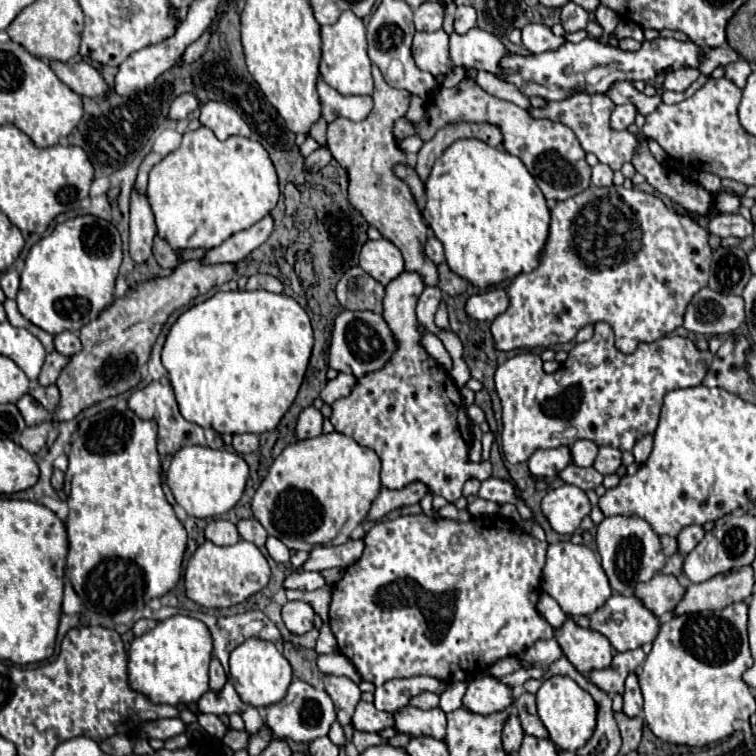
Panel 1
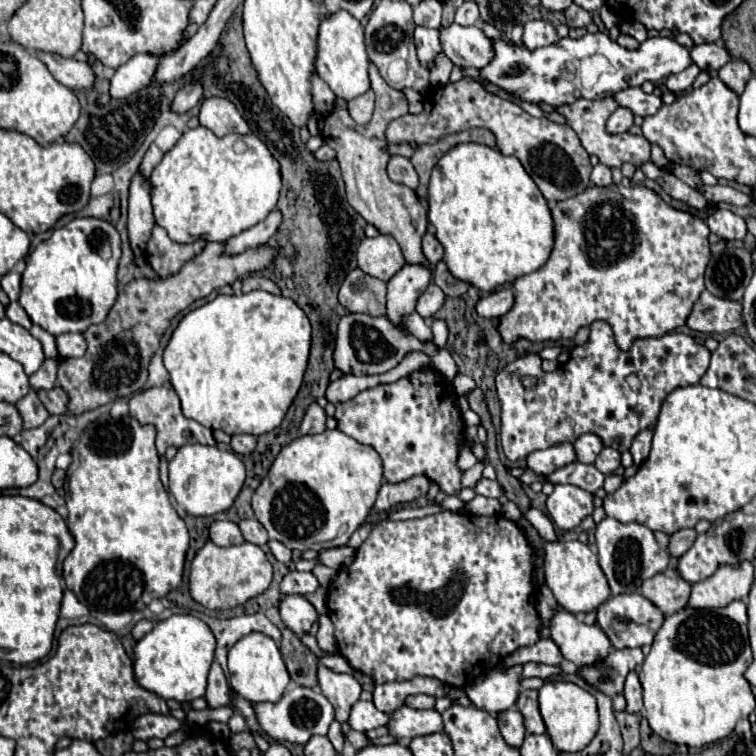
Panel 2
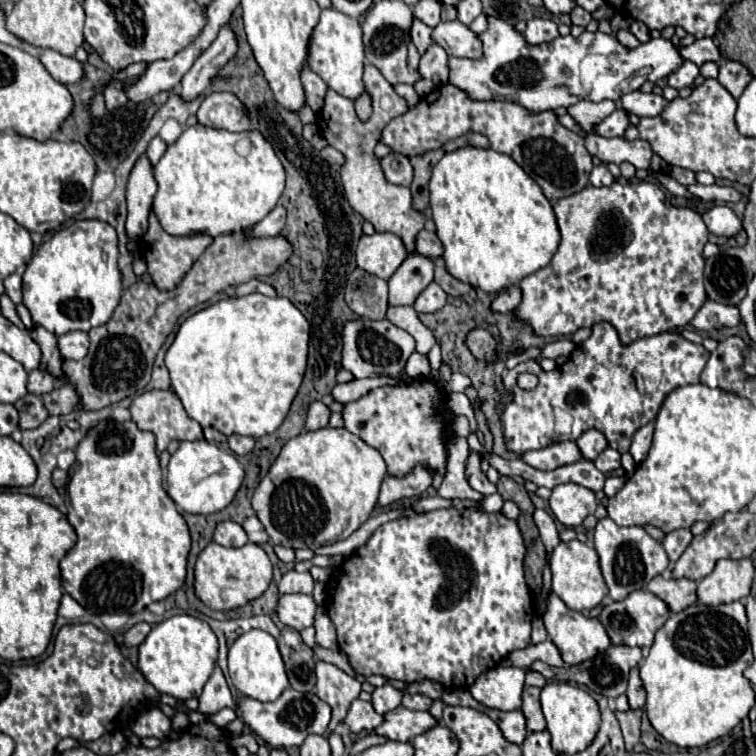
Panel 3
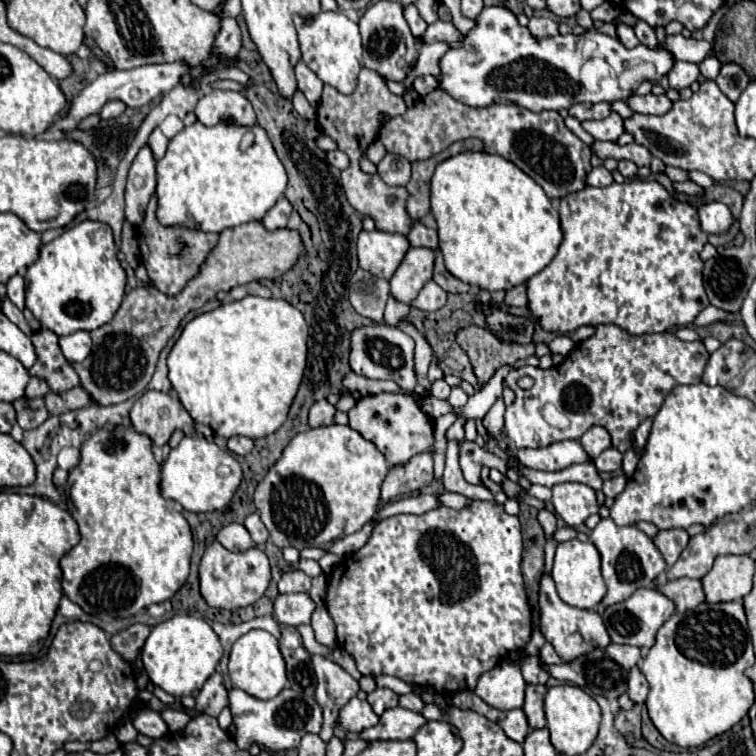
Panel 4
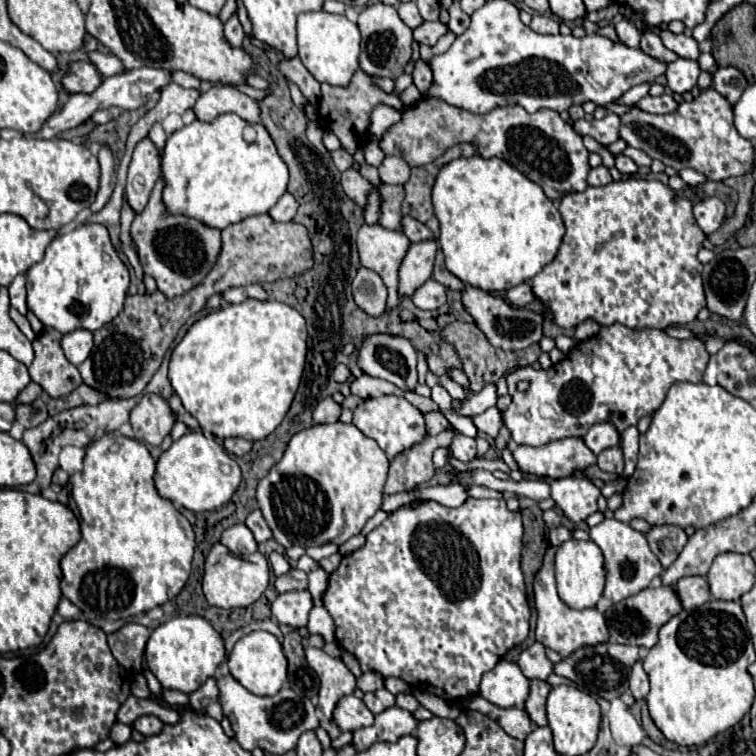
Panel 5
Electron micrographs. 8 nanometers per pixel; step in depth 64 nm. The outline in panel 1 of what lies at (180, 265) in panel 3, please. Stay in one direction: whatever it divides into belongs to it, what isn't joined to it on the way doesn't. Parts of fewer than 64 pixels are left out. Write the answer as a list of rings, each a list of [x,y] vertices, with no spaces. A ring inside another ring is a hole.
[[[158,236],[154,240],[154,256],[164,268],[174,268],[178,264],[178,254],[172,252],[172,248],[168,248],[168,244],[164,244],[164,240],[160,240]]]

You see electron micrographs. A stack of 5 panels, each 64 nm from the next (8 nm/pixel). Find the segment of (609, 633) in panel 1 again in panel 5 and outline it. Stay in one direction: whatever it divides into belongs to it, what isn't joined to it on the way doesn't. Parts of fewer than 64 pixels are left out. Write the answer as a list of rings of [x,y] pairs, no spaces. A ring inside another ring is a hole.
[[[660,586],[660,588],[644,588],[638,594],[610,606],[604,612],[604,616],[612,642],[652,648],[658,640],[660,626],[664,626],[678,612],[680,612],[680,600],[676,596],[676,590],[672,586]]]

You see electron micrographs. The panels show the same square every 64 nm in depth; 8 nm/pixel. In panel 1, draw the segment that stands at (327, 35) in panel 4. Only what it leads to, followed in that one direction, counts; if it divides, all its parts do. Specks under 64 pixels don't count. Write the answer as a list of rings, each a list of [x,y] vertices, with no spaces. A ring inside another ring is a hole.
[[[344,12],[336,24],[322,26],[322,60],[320,60],[320,74],[322,80],[328,82],[340,94],[356,94],[356,96],[370,96],[374,92],[372,80],[372,62],[368,58],[368,44],[366,44],[366,26],[354,12]]]

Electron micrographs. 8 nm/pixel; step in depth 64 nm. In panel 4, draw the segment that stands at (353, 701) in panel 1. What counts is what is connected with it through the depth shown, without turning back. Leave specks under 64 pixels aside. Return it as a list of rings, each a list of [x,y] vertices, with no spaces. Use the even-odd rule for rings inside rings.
[[[312,656],[312,666],[318,678],[316,700],[324,710],[324,724],[320,730],[320,738],[328,742],[334,734],[334,724],[338,722],[338,712],[348,700],[352,700],[360,686],[348,672],[344,672],[338,664],[324,656]]]

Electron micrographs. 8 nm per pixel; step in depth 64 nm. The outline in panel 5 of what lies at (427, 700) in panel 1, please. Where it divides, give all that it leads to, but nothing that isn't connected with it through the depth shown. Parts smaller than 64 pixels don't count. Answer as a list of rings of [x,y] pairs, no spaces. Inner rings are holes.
[[[406,692],[406,694],[396,694],[396,706],[404,708],[408,712],[416,712],[420,708],[420,702],[410,692]]]

